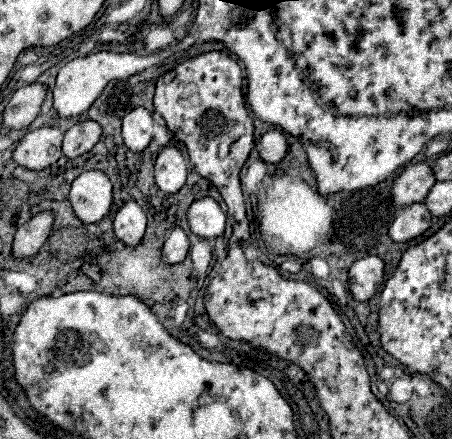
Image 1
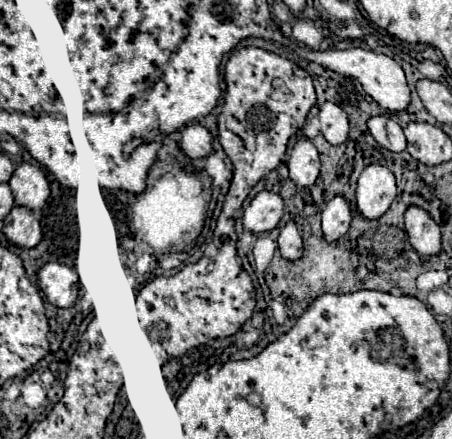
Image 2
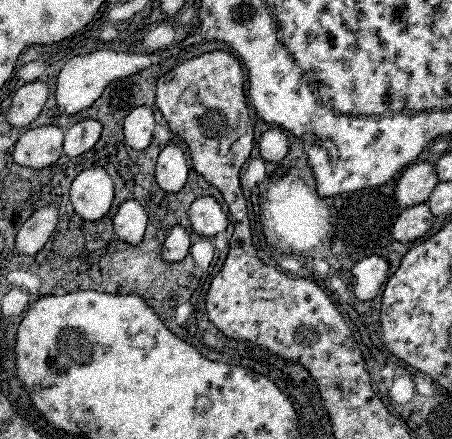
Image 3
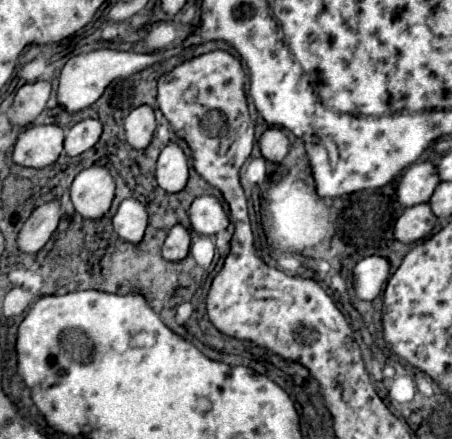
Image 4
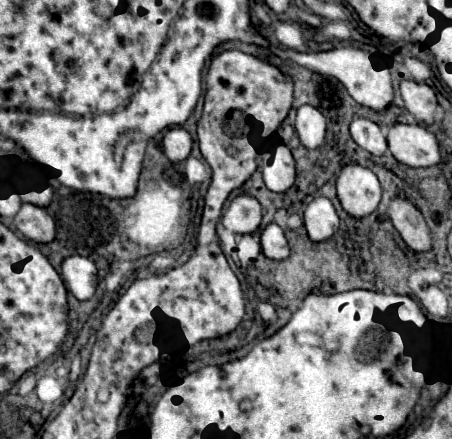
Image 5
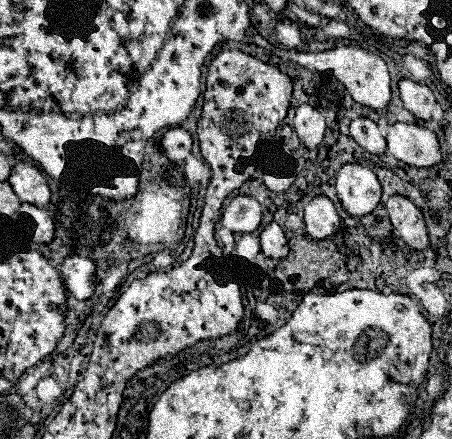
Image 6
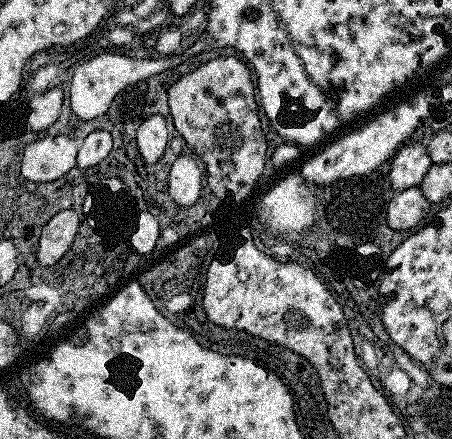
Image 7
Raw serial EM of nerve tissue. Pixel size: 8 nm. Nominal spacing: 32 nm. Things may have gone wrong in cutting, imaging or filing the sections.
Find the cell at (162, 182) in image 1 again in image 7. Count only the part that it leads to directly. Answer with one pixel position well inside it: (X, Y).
(184, 178)

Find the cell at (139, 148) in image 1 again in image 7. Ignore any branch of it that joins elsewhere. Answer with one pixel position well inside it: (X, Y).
(153, 136)

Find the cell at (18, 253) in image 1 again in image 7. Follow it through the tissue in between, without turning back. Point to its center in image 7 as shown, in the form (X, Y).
(59, 235)

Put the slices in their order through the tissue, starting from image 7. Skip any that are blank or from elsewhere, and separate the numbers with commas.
7, 6, 5, 4, 3, 2, 1

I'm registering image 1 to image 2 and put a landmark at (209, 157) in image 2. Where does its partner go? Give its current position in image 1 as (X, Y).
(261, 162)

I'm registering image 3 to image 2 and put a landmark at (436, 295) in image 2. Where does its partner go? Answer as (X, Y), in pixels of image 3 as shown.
(18, 296)

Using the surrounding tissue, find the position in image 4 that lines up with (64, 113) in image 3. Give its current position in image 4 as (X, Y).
(64, 113)

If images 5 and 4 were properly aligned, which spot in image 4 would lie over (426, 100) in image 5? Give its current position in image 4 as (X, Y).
(25, 100)

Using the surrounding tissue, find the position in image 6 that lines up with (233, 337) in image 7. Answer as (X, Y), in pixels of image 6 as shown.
(210, 347)

